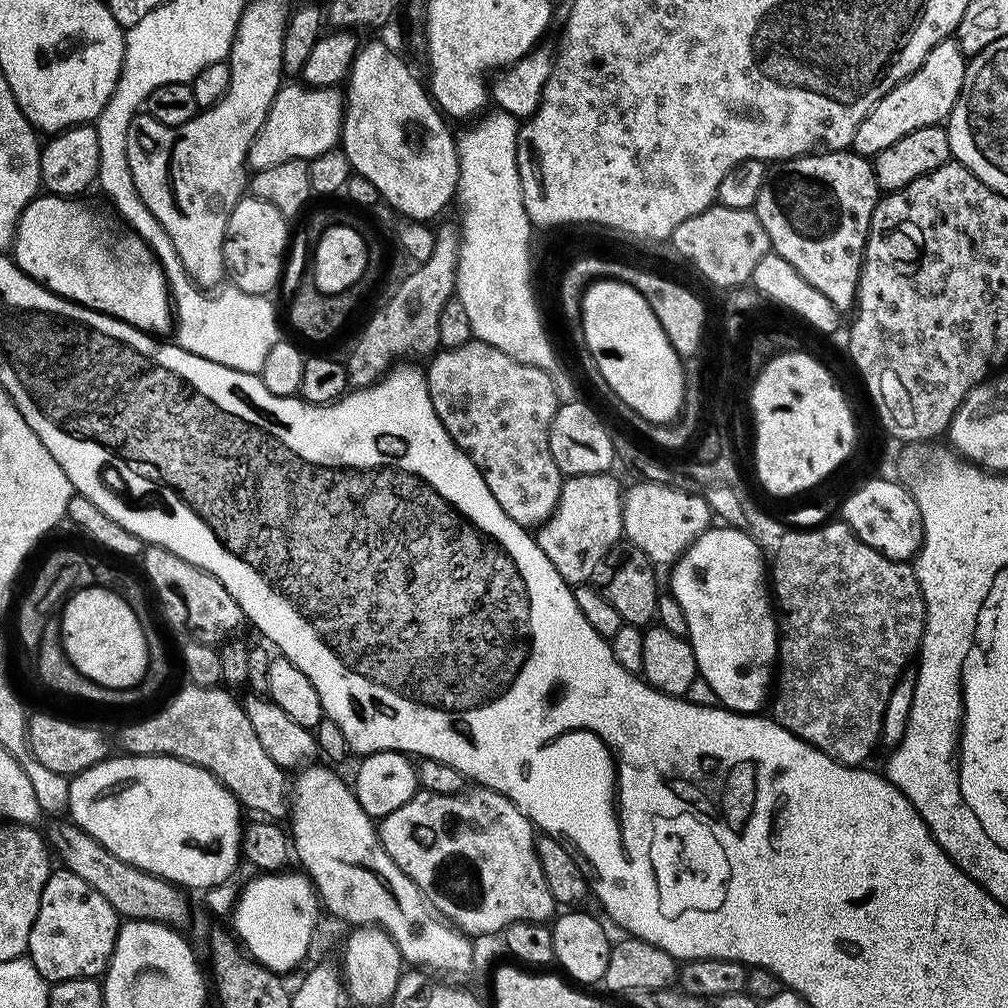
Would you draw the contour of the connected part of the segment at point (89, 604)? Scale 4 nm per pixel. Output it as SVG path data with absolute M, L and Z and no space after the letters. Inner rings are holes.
M99 586L81 588L79 592L73 592L64 601L59 616L60 641L64 643L64 652L68 655L69 662L83 676L98 682L104 688L131 689L143 681L144 671L148 669L146 638L140 625L140 619L136 617L134 610L130 610L128 603L118 593Z

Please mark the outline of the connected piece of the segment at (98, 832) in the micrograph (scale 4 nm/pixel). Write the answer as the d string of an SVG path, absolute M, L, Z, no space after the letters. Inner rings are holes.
M113 755L111 758L103 760L101 764L90 766L69 779L70 798L68 799L67 815L71 817L76 825L86 834L90 834L90 838L94 838L102 846L106 846L106 850L110 850L110 854L122 858L122 862L140 868L144 872L160 876L164 880L169 880L171 884L179 884L185 890L193 890L192 888L207 890L215 887L216 884L223 883L224 880L233 879L234 873L237 871L237 865L242 860L242 823L240 824L242 805L236 801L234 794L230 790L226 790L226 786L222 786L222 782L218 782L218 778L214 778L214 774L210 774L204 768L199 768L197 764L191 764L173 756L119 755Z

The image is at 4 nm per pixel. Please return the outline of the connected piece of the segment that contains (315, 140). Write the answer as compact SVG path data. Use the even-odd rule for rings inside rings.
M300 82L288 83L278 90L270 106L270 114L266 114L266 123L250 146L249 169L261 172L270 166L278 166L278 162L310 161L341 143L340 129L344 123L345 93L339 87L313 88Z

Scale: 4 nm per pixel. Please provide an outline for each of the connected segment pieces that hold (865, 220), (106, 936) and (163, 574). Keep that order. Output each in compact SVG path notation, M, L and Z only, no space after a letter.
M820 150L773 163L767 169L762 190L758 190L754 211L758 222L762 222L762 230L766 230L771 251L786 258L786 262L790 262L790 266L794 266L814 290L826 294L837 312L844 314L856 303L856 287L860 281L870 218L881 195L882 189L869 157L851 150Z
M53 871L42 890L42 902L38 906L38 918L34 918L34 926L30 930L26 956L32 960L41 978L52 984L70 978L103 977L114 954L114 942L120 933L121 923L121 917L116 915L114 906L110 906L110 902L106 902L106 898L102 898L94 886L86 886L86 882L82 882L82 878L73 872Z
M155 546L145 547L142 552L142 561L143 560L144 560L144 572L146 575L148 575L148 580L149 580L149 581L147 580L147 583L150 585L150 588L151 588L150 583L152 583L153 589L151 588L151 591L154 593L154 596L155 596L154 591L156 591L156 596L158 599L160 599L161 606L164 607L165 618L168 619L169 622L172 623L173 626L176 627L178 631L185 632L186 634L185 637L197 640L198 642L202 642L203 644L211 644L213 646L219 646L223 644L224 641L233 639L233 637L235 637L237 633L239 633L236 631L239 630L240 624L243 625L245 623L244 612L238 606L238 602L236 601L236 599L234 599L234 597L232 597L231 594L228 593L228 591L226 590L226 586L224 585L224 583L221 582L221 580L219 580L219 578L210 575L209 572L207 572L206 570L202 570L198 566L194 566L193 564L191 564L190 562L186 562L182 558L178 558L178 554L174 554L170 550L166 550L165 548L158 548Z

